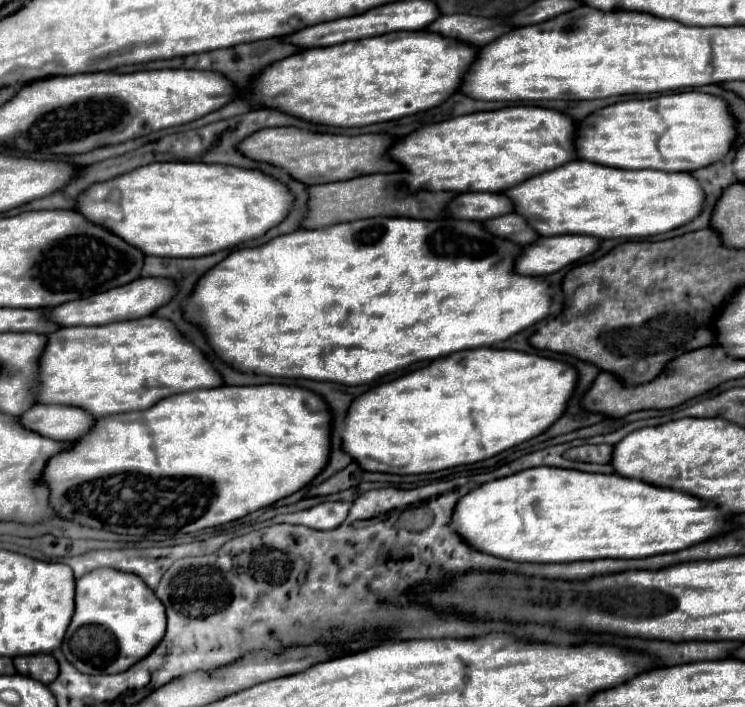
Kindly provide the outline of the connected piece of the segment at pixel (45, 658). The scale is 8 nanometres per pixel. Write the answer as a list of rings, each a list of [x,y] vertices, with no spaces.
[[[36,654],[36,656],[18,656],[14,658],[16,672],[22,676],[30,676],[42,684],[54,682],[58,676],[58,662],[52,654]]]

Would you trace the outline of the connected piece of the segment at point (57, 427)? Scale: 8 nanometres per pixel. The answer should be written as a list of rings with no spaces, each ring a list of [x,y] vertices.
[[[40,404],[22,414],[20,422],[26,428],[54,440],[76,440],[94,428],[96,418],[76,406]]]

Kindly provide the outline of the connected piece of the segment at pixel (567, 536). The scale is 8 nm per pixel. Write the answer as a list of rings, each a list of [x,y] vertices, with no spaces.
[[[538,466],[470,490],[456,502],[448,522],[450,530],[478,552],[512,562],[560,564],[598,558],[646,558],[650,554],[674,552],[682,546],[704,542],[710,534],[722,530],[722,518],[728,518],[728,514],[690,494],[658,488],[642,480],[618,474],[588,474],[580,470]]]

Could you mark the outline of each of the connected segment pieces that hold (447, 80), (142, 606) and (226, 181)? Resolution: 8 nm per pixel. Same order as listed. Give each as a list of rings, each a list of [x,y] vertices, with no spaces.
[[[402,30],[326,48],[308,48],[276,62],[262,78],[256,78],[252,104],[340,128],[400,120],[432,110],[456,94],[478,52],[478,46],[430,30]]]
[[[98,568],[76,580],[76,610],[62,652],[84,674],[120,674],[146,658],[166,632],[166,614],[154,592],[134,574]]]
[[[154,162],[90,186],[76,210],[110,226],[146,256],[192,258],[260,238],[288,216],[292,204],[294,196],[288,186],[262,170],[204,162]]]

